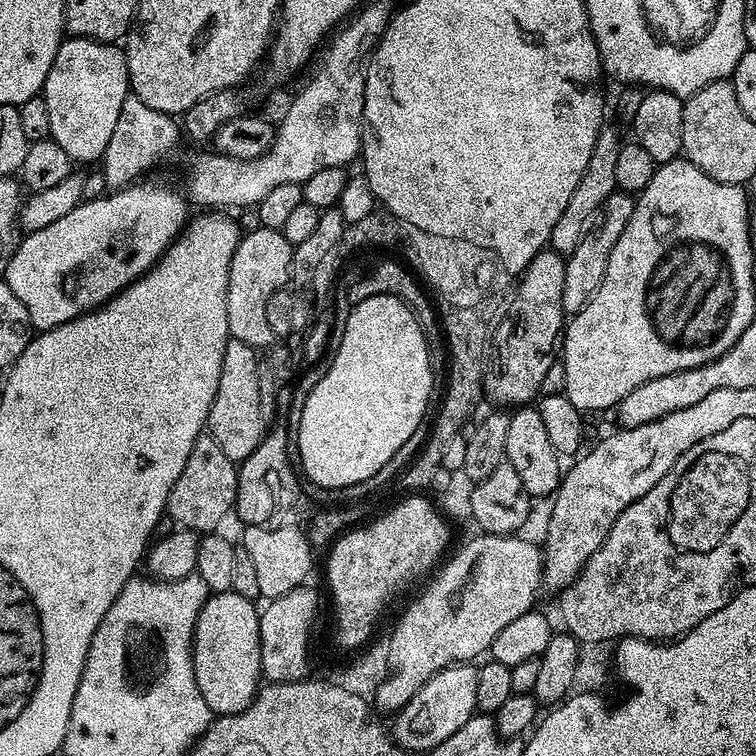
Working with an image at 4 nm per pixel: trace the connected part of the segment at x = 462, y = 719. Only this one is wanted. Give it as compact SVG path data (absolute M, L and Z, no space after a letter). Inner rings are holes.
M471 663L452 664L449 668L443 668L434 678L430 678L410 698L405 708L400 709L396 720L395 743L402 748L408 748L413 754L431 753L437 748L454 730L462 730L470 718L477 715L476 695L478 694L478 674Z

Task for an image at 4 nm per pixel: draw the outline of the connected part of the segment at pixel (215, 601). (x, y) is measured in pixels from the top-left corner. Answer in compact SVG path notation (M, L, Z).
M237 592L209 595L192 639L192 665L198 690L216 716L238 714L251 706L262 687L262 638L259 607Z

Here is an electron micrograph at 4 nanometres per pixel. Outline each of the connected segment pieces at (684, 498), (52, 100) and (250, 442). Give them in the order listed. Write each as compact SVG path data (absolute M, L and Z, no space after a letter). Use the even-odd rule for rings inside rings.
M710 448L698 454L698 464L688 462L676 476L664 504L664 512L670 510L672 538L686 548L700 544L702 550L710 550L720 542L724 530L732 524L732 518L744 518L746 514L746 484L744 484L744 458L734 452L722 452ZM709 524L712 529L707 528ZM708 532L708 536L704 538Z
M85 36L64 39L50 66L50 74L46 74L42 95L46 110L50 110L51 139L56 140L74 162L99 161L106 146L110 146L122 102L130 95L124 48L116 42L88 40Z
M229 339L226 354L222 354L222 378L218 378L218 394L214 394L214 406L206 425L207 431L226 453L226 458L242 462L265 443L266 425L262 422L262 406L258 406L258 382L262 365L257 349L246 342Z

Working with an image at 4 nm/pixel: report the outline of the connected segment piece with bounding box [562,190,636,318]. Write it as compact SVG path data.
M619 190L612 192L606 202L602 202L595 214L596 221L585 231L582 242L578 242L578 246L574 246L574 250L567 253L564 262L566 283L562 286L562 310L565 317L571 318L581 312L602 286L606 278L606 262L610 262L610 250L614 250L618 238L622 238L622 230L626 230L626 222L630 214L634 214L635 205L636 196L633 193Z

